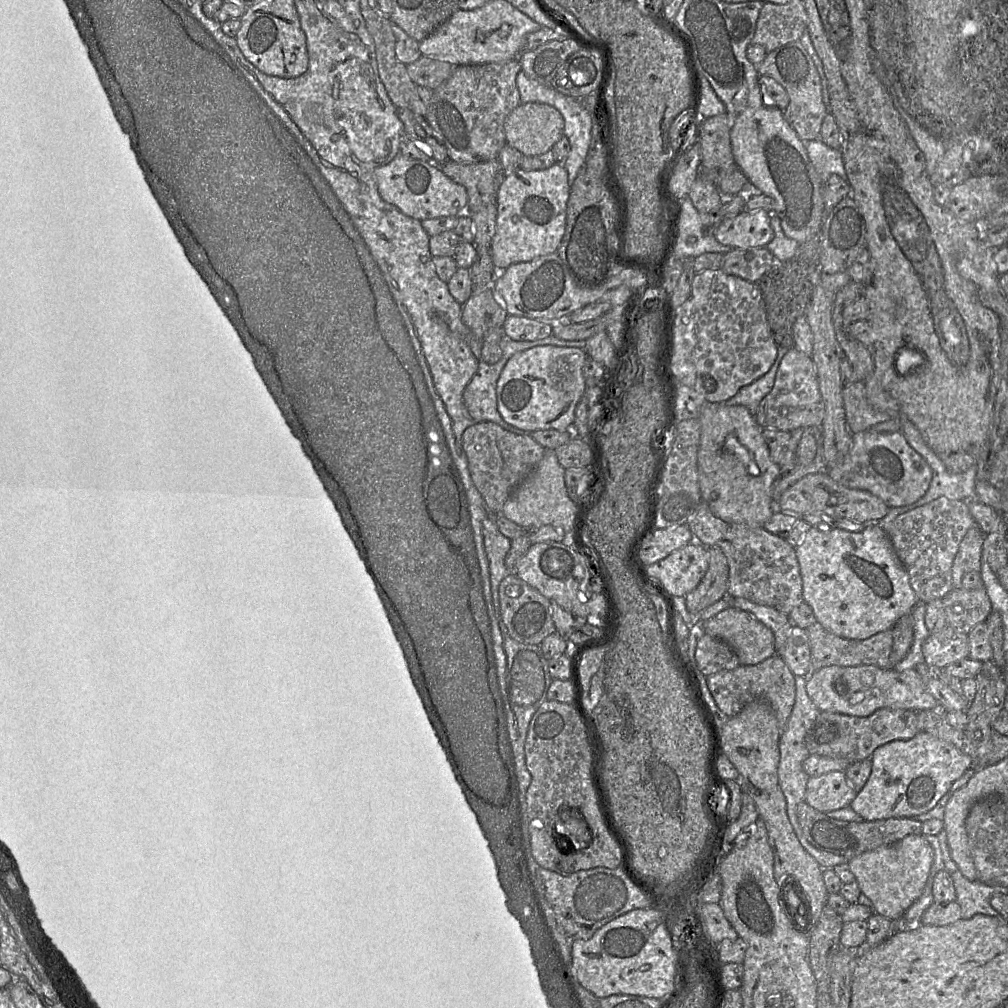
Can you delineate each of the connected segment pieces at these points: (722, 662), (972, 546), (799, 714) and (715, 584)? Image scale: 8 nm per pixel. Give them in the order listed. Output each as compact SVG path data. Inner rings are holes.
M708 634L701 636L697 642L695 661L700 672L706 677L739 666L738 658L731 647Z
M974 525L960 542L952 565L953 589L962 587L962 579L967 572L981 571L981 556L985 534Z
M794 676L794 679L795 701L785 729L781 732L779 741L780 761L778 765L778 783L786 799L786 808L789 821L799 842L803 848L818 862L822 869L833 869L837 865L848 864L849 861L843 856L821 851L811 845L805 838L798 821L797 807L799 803L805 801L806 786L809 779L808 774L803 770L802 766L804 760L810 756L805 743L805 738L820 711L807 695L806 677Z
M708 548L708 569L694 590L685 596L687 610L693 615L699 613L727 596L728 564L719 548Z

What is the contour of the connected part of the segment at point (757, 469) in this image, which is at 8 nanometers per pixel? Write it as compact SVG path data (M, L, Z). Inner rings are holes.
M705 403L699 420L701 436L697 466L702 501L708 505L716 517L725 522L763 526L776 510L772 499L772 489L775 481L782 474L780 466L774 463L770 457L762 435L763 428L757 423L755 416L741 405L726 406Z

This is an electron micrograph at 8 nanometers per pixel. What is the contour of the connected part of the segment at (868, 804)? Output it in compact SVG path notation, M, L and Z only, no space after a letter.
M919 732L907 740L894 740L882 745L873 752L870 759L872 770L869 779L849 806L864 821L870 822L888 818L910 818L931 810L952 783L972 767L972 758L968 754L927 732Z

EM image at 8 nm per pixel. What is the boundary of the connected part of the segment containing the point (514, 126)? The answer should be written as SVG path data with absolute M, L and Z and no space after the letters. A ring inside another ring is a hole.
M521 103L504 122L506 144L524 156L539 156L550 151L564 135L564 119L551 105Z

